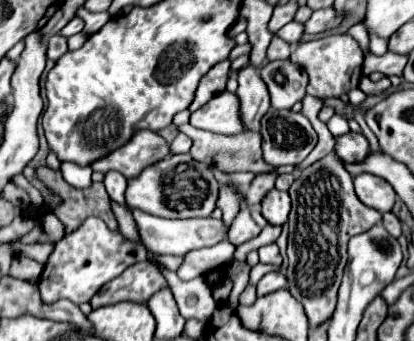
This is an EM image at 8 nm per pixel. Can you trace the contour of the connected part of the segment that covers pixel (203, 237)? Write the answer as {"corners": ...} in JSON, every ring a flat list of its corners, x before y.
{"corners":[[133,210,133,218,139,226,141,240,145,248,151,254,175,254,175,256,185,256,191,250,199,250,205,246,215,246,227,238,227,226,223,220,215,218,189,218,189,220,169,220,169,218,159,218,151,216,141,210]]}

